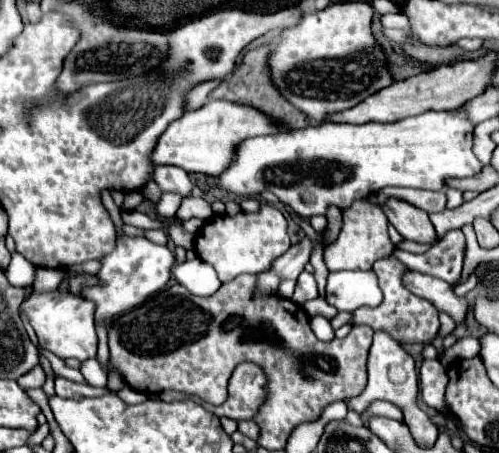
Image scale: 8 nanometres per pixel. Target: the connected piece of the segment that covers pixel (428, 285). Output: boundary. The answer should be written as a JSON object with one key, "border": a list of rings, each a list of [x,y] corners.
{"border":[[[407,271],[401,279],[411,293],[431,301],[439,311],[449,313],[455,319],[455,323],[463,323],[467,313],[467,301],[463,297],[457,297],[447,281],[441,281],[419,271]]]}

